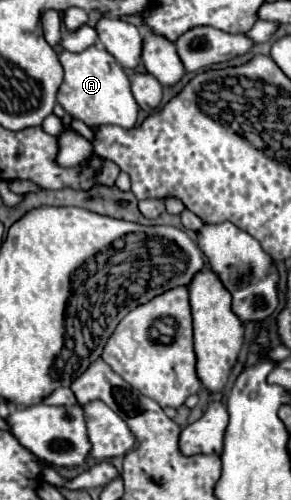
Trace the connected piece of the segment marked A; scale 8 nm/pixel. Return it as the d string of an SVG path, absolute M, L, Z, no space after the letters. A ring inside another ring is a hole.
M91 46L79 54L63 50L59 62L65 70L63 84L57 92L57 102L73 118L85 122L89 128L97 130L105 124L115 124L125 130L135 128L139 106L131 94L131 84L119 62L101 46Z

